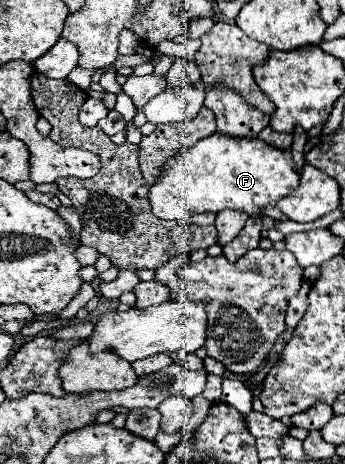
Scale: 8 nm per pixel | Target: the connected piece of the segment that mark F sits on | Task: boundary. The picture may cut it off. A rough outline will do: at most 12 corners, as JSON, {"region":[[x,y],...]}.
{"region":[[220,132],[150,190],[158,218],[262,216],[300,184],[290,152]]}

